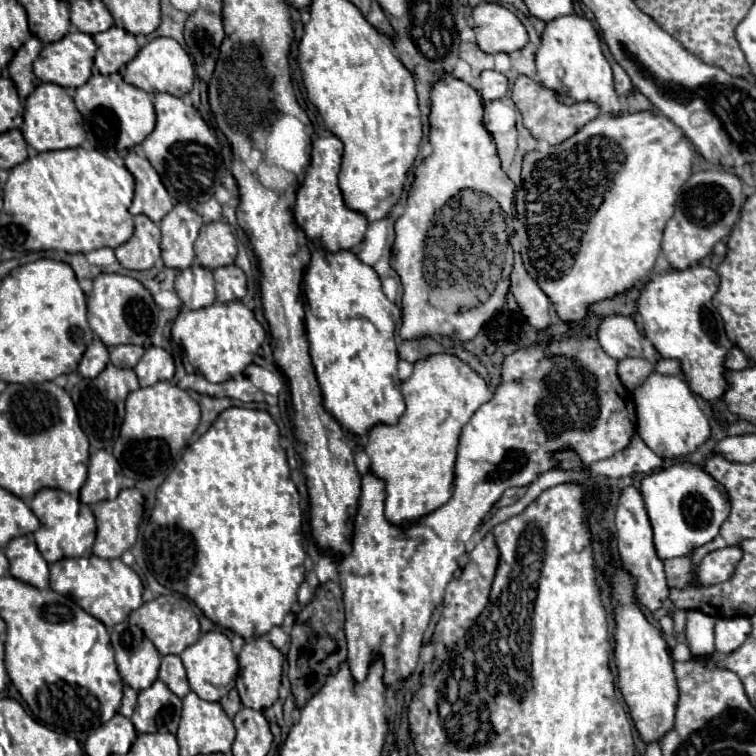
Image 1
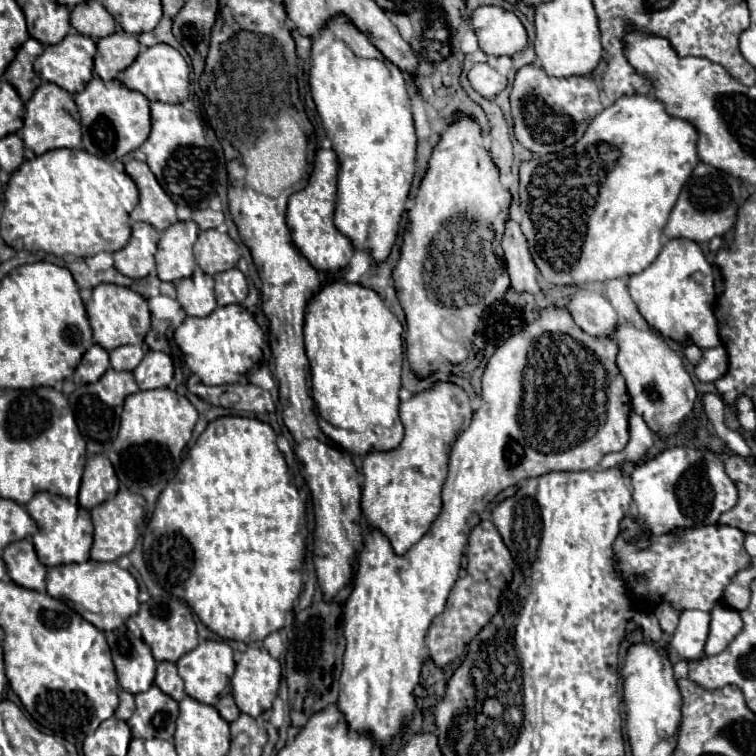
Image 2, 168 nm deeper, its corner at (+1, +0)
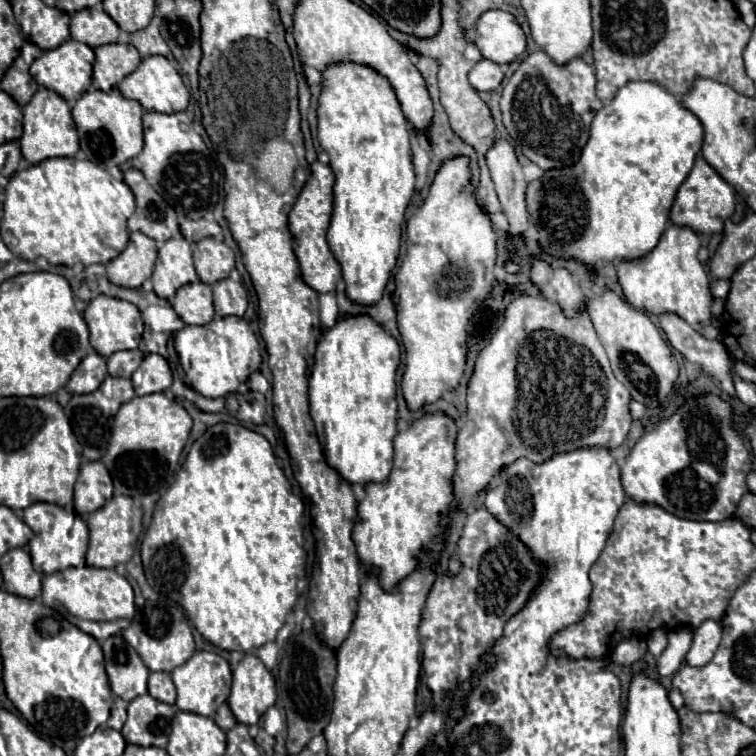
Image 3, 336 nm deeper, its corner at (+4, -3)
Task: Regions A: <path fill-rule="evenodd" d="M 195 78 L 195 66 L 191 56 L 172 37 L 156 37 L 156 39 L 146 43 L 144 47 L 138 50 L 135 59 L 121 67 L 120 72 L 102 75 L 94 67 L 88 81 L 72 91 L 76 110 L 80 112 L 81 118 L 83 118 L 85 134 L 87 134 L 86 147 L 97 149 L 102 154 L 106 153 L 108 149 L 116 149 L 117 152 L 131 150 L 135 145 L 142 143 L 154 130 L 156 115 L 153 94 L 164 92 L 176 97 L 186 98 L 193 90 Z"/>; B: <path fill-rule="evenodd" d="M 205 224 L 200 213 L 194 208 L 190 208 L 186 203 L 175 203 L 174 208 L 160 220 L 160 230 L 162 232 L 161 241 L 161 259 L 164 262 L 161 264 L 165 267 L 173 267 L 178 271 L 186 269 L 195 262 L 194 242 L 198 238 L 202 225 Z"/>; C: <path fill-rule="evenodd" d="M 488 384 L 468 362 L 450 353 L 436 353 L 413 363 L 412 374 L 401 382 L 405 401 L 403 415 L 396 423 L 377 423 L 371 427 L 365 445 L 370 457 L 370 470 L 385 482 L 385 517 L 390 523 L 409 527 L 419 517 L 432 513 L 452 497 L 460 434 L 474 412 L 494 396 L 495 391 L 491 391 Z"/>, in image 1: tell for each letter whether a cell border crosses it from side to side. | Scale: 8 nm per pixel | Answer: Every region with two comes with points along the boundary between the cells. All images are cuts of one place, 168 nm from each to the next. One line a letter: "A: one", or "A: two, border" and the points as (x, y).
A: two, border (120, 72), (119, 74), (127, 82), (152, 94)
B: one
C: one

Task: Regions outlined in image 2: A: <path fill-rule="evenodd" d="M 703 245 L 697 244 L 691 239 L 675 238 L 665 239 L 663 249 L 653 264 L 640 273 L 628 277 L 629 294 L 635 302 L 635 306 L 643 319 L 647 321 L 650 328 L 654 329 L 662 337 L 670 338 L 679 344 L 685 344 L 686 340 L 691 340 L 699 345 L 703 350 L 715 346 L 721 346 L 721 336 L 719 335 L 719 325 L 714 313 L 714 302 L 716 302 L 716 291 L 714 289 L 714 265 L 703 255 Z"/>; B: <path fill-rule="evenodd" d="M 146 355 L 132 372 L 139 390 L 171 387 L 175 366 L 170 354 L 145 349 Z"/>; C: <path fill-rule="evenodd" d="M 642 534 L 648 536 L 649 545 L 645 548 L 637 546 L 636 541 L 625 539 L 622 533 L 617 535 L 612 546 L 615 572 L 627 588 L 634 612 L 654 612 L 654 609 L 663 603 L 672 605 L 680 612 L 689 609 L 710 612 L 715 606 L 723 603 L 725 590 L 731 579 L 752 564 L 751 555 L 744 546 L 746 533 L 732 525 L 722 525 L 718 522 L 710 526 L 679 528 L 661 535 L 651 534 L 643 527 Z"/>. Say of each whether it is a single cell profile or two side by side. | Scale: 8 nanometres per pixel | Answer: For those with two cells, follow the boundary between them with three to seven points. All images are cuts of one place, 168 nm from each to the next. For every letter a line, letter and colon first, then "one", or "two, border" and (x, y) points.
A: one
B: one
C: one

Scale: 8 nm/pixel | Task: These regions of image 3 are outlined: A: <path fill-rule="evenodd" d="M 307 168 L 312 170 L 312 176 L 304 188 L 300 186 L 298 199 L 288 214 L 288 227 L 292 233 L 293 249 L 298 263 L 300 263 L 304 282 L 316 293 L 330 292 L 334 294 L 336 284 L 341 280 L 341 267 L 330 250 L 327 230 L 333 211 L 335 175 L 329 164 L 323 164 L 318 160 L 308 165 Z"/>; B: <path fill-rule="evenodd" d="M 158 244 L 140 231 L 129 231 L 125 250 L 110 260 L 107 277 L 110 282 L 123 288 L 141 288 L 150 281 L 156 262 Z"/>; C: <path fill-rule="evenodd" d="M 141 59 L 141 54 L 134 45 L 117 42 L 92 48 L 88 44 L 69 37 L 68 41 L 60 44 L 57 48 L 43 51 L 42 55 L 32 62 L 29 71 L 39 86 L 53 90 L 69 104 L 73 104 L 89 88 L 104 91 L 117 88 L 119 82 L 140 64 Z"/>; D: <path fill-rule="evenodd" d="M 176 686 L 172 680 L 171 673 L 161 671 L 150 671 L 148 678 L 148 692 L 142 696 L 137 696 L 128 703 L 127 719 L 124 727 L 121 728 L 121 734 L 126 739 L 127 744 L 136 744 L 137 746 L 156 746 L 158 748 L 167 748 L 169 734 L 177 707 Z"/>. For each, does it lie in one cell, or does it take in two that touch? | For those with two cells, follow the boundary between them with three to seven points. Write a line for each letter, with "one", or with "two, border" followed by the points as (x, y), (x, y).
A: one
B: one
C: two, border (93, 48), (92, 68), (92, 87)
D: two, border (147, 693), (161, 701), (174, 706)

